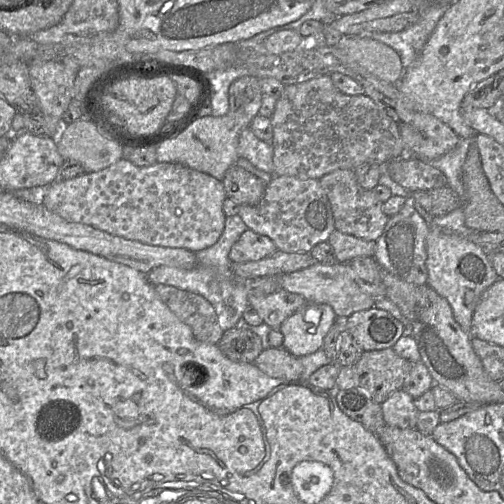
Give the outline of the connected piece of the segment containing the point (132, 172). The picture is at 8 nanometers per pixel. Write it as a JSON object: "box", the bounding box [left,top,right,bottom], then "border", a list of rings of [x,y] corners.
{"box":[40,159,226,253],"border":[[[120,159],[100,171],[53,182],[41,192],[40,202],[69,222],[90,225],[143,244],[183,248],[196,253],[213,246],[222,235],[226,219],[223,202],[226,197],[222,182],[206,173],[177,163],[157,162],[151,166],[138,167],[128,159]]]}

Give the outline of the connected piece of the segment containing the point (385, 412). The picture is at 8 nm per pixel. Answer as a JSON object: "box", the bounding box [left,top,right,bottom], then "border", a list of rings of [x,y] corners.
{"box":[381,389,418,429],"border":[[[404,389],[392,393],[381,403],[382,415],[385,423],[402,429],[416,428],[418,409],[412,398]]]}

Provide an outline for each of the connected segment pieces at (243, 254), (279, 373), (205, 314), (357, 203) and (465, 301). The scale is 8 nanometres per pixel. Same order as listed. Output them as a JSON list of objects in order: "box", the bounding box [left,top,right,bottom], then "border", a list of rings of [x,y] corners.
[{"box":[229,229,277,263],"border":[[[247,229],[231,247],[229,260],[232,263],[258,261],[276,251],[277,247],[269,237]]]},{"box":[253,347,303,381],"border":[[[283,347],[263,349],[253,363],[269,377],[301,381],[303,366],[299,357],[293,356]]]},{"box":[153,284,224,344],"border":[[[163,284],[153,285],[153,287],[160,300],[167,305],[179,320],[191,328],[194,337],[198,341],[208,344],[217,344],[219,342],[224,331],[220,328],[213,306],[204,297]]]},{"box":[319,169,389,241],"border":[[[338,169],[319,179],[331,205],[335,229],[357,238],[376,241],[383,233],[389,219],[382,211],[383,202],[373,190],[365,190],[358,184],[354,169]]]},{"box":[426,227,496,333],"border":[[[430,227],[426,237],[428,285],[451,306],[454,319],[469,333],[474,310],[483,293],[495,283],[496,274],[488,254],[481,247],[457,234],[446,234],[440,227]]]}]

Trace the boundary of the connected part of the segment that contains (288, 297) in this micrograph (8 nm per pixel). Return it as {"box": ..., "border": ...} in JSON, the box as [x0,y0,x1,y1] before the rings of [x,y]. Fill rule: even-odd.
{"box":[248,289,309,329],"border":[[[280,289],[265,296],[249,295],[248,303],[265,324],[272,329],[279,329],[289,316],[309,302],[299,294]]]}

